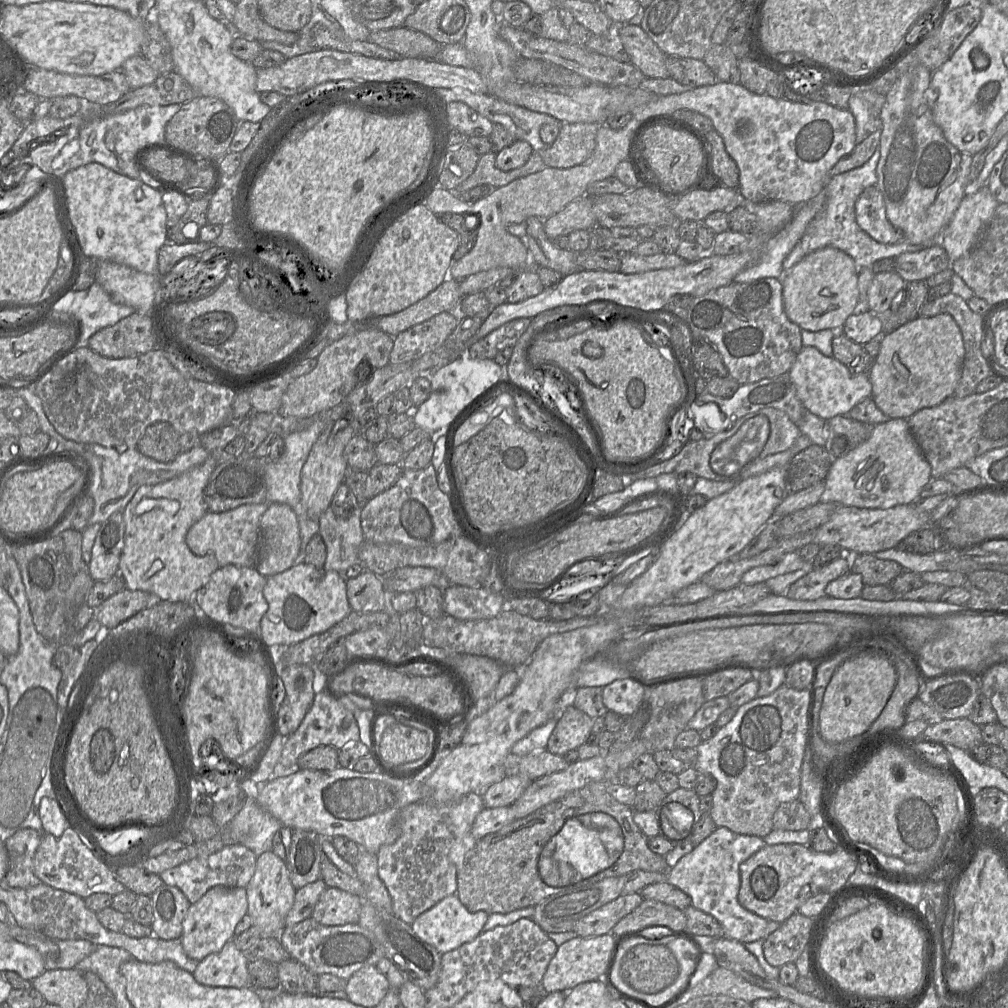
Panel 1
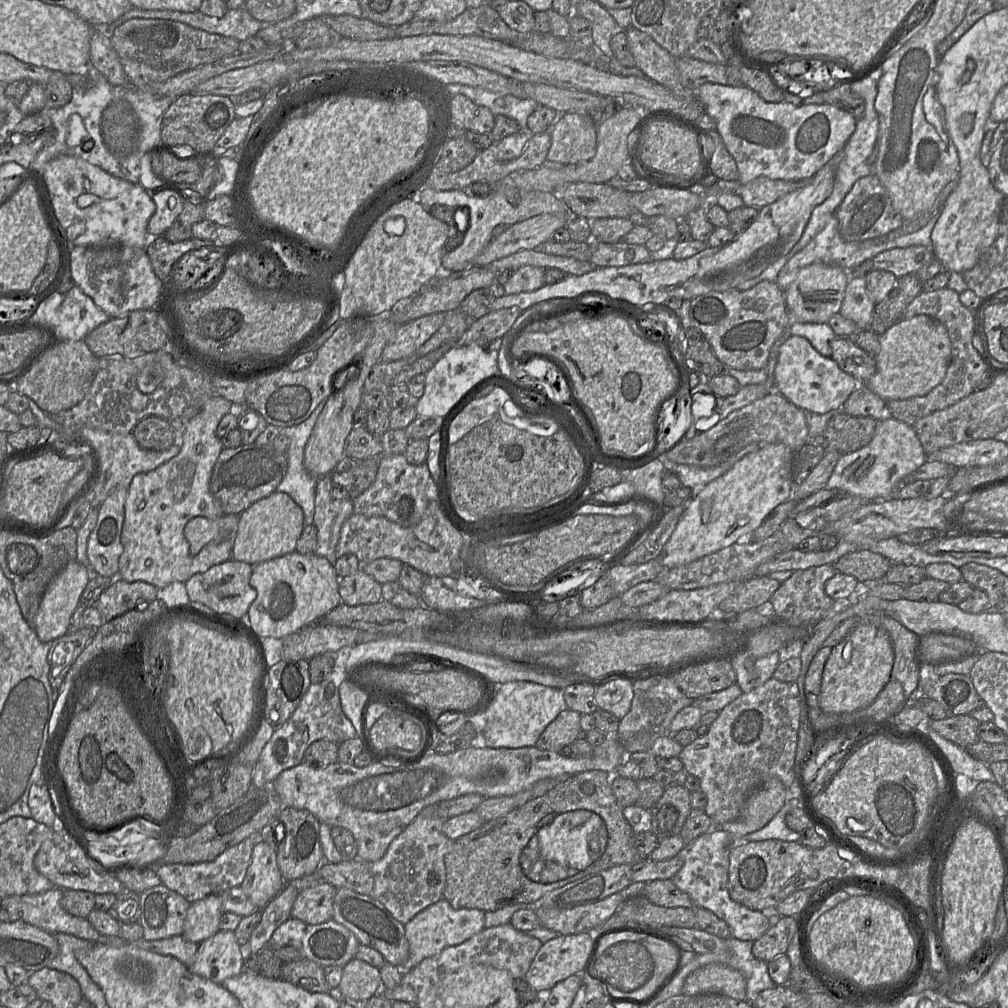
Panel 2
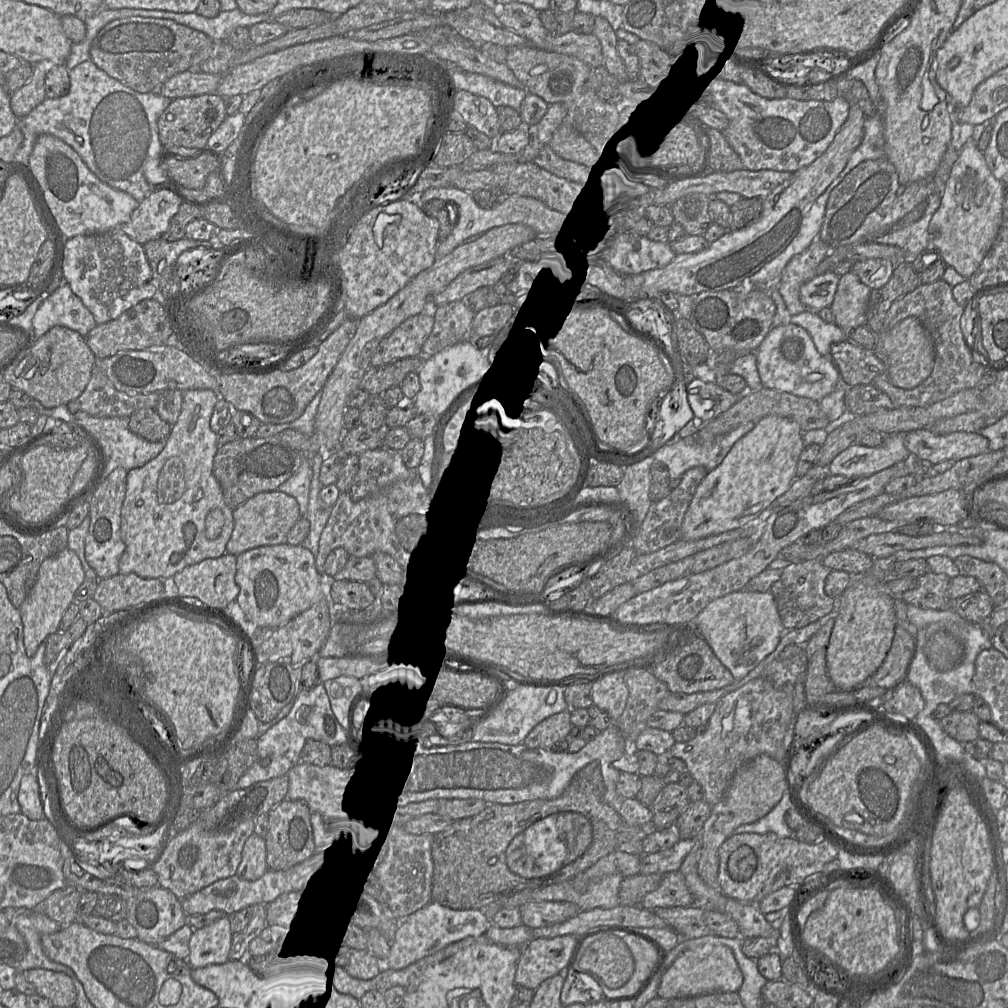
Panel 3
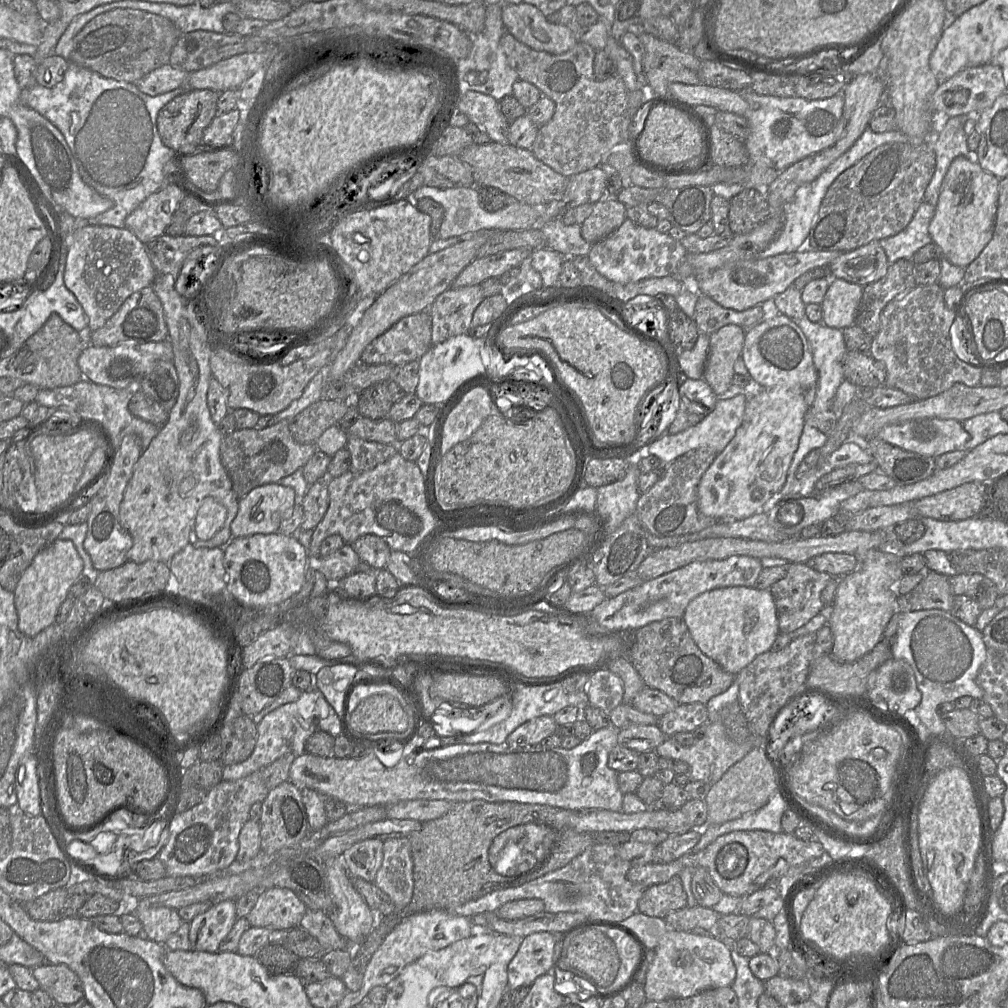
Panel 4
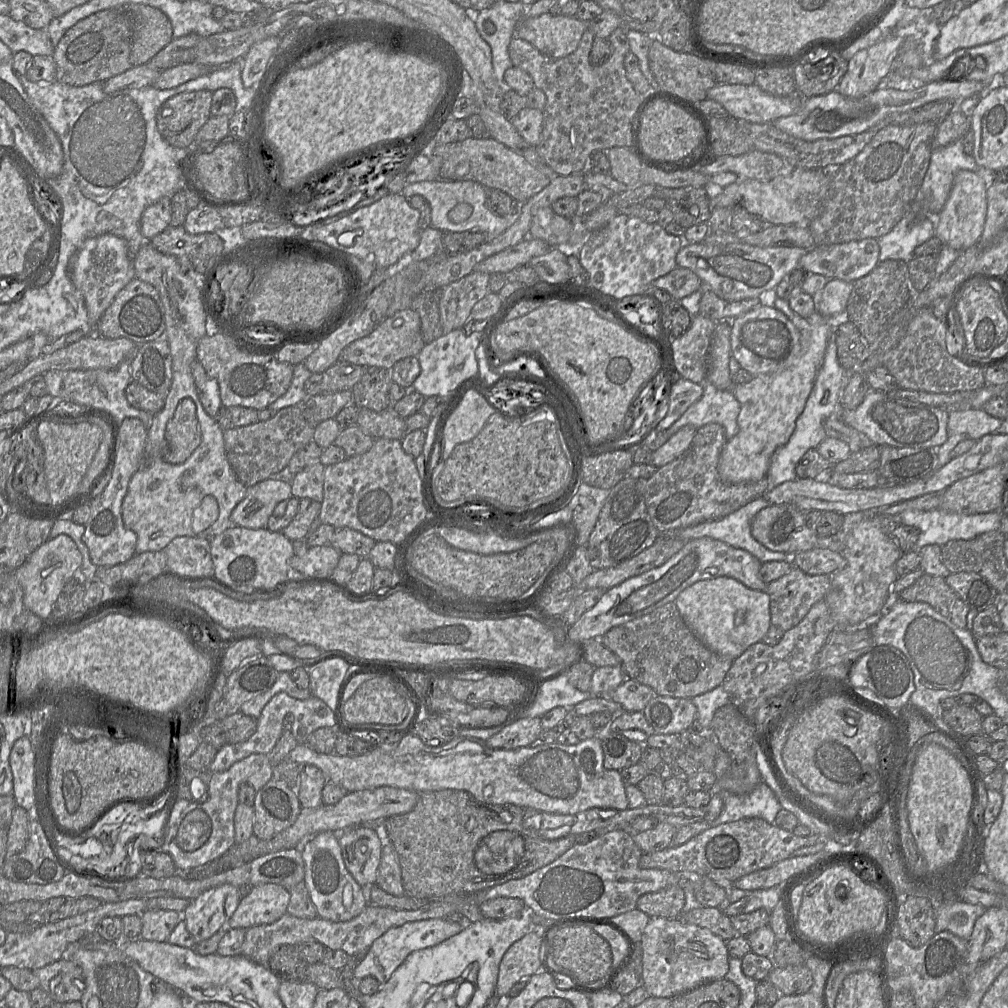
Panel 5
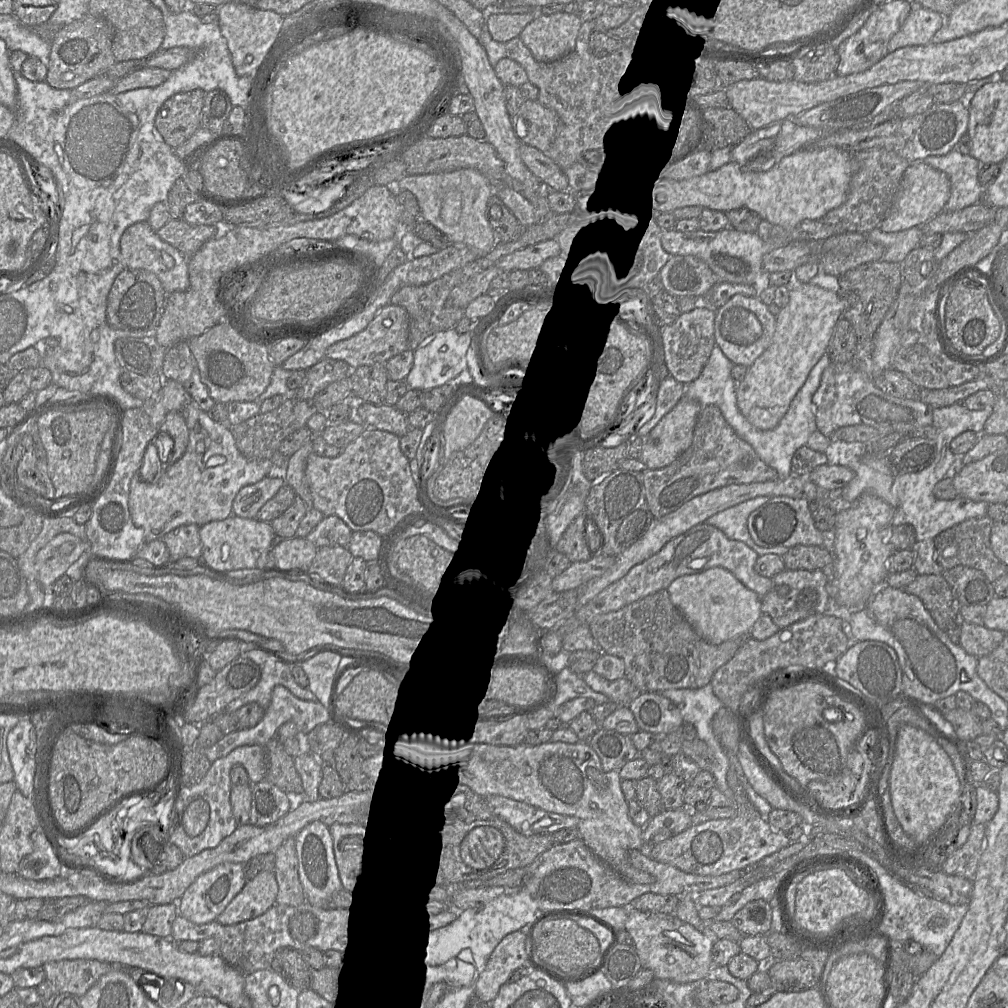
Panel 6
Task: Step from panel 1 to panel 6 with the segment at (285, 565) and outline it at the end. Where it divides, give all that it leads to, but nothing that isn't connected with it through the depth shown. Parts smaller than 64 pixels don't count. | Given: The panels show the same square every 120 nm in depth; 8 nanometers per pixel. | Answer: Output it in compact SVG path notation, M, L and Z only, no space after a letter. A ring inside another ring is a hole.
M264 477L244 486L233 501L233 514L242 518L256 518L261 507L285 484L281 478Z

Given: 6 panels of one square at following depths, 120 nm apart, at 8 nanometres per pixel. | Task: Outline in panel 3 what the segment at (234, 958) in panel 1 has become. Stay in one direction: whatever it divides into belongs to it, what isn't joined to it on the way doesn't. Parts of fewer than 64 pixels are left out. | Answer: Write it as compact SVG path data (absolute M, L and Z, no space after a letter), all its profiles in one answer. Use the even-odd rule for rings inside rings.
M226 915L207 926L193 930L187 959L192 969L222 964L230 959L233 938L230 918L230 915Z

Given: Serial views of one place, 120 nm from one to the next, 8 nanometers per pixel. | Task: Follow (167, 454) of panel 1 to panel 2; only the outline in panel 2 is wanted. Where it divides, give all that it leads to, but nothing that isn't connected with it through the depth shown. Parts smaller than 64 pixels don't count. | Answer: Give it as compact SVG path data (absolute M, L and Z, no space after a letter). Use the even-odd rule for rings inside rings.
M159 416L143 418L132 434L139 446L146 450L165 451L174 444L174 430L170 422Z

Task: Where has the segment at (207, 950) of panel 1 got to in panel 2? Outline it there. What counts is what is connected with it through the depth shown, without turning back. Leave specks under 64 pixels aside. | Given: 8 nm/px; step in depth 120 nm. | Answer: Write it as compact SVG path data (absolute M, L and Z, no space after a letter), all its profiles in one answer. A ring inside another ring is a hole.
M210 894L190 903L182 935L190 942L201 943L220 930L223 913L218 894Z

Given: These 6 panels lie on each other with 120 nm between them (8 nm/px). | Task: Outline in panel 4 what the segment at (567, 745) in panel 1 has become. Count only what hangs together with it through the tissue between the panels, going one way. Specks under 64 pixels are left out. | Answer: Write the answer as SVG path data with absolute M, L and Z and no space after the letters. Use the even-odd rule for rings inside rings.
M553 716L535 717L514 729L505 743L510 747L533 746L554 734L557 727Z

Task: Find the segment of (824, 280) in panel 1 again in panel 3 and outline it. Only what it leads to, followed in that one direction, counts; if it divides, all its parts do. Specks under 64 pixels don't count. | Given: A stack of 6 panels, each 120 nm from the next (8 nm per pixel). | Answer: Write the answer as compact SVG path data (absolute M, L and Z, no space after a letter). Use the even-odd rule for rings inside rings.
M833 272L817 275L805 282L800 288L800 300L803 305L814 312L830 307L840 277Z

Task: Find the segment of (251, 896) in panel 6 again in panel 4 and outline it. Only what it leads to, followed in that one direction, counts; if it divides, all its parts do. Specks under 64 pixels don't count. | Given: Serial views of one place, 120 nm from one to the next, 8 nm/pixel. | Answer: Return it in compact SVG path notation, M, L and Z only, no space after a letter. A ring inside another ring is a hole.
M271 887L261 892L246 919L252 927L291 930L299 926L306 911L306 905L292 890Z

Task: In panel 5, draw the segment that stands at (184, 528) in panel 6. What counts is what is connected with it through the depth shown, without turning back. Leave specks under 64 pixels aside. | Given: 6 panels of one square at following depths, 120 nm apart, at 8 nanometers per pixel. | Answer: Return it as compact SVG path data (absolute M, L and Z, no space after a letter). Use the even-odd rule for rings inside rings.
M178 536L163 550L167 559L167 574L177 579L198 580L216 577L209 539Z

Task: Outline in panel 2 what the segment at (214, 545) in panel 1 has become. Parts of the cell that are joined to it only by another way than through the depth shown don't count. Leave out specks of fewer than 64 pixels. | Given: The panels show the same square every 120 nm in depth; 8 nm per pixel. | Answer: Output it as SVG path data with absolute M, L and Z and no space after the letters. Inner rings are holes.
M224 514L213 520L202 516L192 518L184 528L190 554L197 555L207 544L217 544L224 538L236 538L238 523L237 514Z

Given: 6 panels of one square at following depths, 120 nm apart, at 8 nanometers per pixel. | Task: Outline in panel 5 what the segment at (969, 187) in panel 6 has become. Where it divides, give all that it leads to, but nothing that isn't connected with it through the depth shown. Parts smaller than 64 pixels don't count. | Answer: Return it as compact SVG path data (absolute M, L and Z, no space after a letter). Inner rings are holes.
M961 139L936 148L920 187L920 195L931 213L941 212L950 195L954 177L961 170L975 172L984 179L987 186L995 182L995 171L979 166L973 155L966 154Z

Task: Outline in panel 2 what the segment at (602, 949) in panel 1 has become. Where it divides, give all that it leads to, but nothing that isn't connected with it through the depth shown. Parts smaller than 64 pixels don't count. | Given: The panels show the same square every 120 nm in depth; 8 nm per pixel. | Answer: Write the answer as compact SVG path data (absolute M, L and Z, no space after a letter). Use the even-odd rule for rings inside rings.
M583 932L579 934L558 935L541 946L535 955L524 980L536 991L545 994L551 990L555 984L572 975L581 975L587 966L593 964L593 959L599 945L601 934Z

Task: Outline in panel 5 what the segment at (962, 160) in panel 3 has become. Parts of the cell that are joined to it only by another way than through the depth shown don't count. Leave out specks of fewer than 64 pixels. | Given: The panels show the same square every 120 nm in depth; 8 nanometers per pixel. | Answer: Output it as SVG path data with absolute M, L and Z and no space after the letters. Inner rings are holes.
M961 170L955 175L950 195L937 216L935 228L935 236L944 245L962 252L979 243L987 215L987 188L984 179L975 172Z

